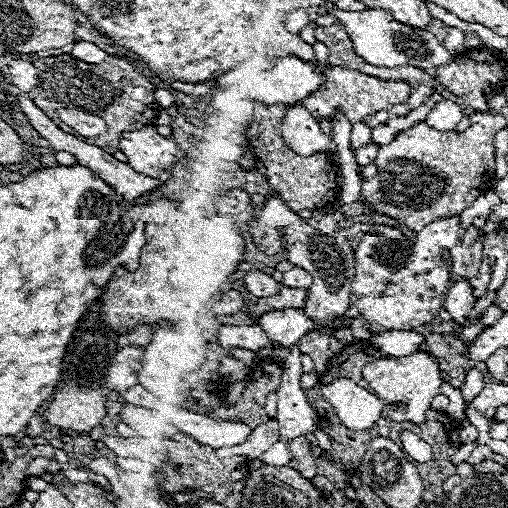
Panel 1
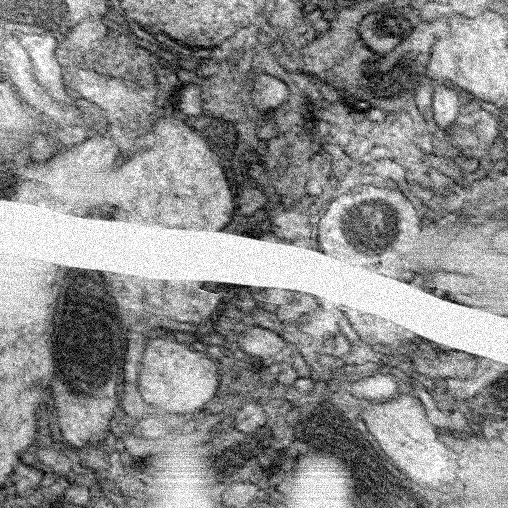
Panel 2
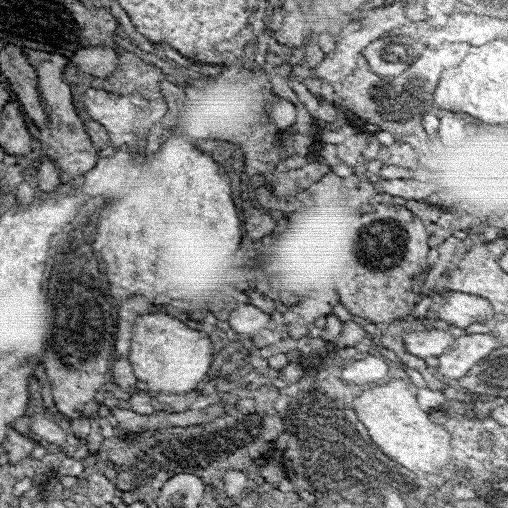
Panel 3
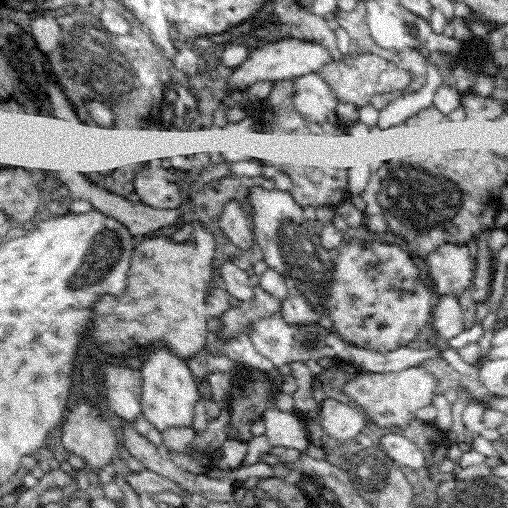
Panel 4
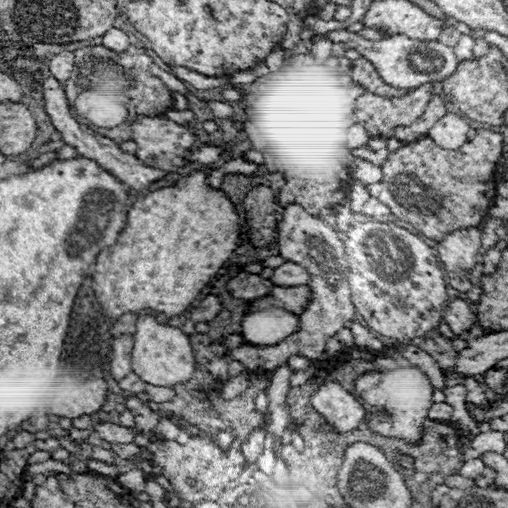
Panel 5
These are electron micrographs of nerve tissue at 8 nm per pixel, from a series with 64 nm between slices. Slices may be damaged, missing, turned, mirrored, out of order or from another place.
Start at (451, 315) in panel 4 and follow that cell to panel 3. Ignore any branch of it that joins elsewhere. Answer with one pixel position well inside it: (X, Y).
(462, 309)

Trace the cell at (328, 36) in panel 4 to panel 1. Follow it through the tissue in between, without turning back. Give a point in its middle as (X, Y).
(282, 43)

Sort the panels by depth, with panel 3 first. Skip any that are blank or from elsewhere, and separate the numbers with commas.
3, 2, 5, 1, 4

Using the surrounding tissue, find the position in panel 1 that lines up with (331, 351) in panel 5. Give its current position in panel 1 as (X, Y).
(334, 346)

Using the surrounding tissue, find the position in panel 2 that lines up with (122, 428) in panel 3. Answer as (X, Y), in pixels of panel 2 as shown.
(129, 454)

